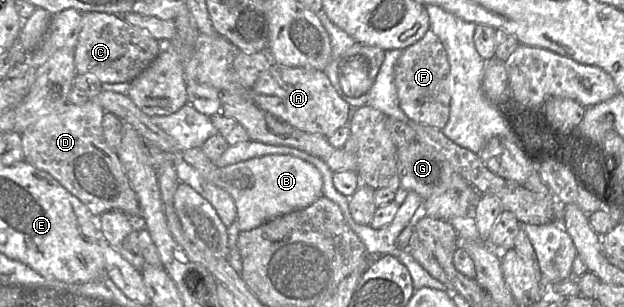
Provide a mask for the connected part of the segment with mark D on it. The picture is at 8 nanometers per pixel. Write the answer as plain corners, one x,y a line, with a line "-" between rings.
77,73
73,86
91,92
92,98
83,104
67,102
30,125
20,134
22,159
51,174
85,204
94,216
110,210
119,210
129,216
141,216
137,194
117,151
108,145
103,134
105,110
95,101
96,95
102,90
100,80
92,73

